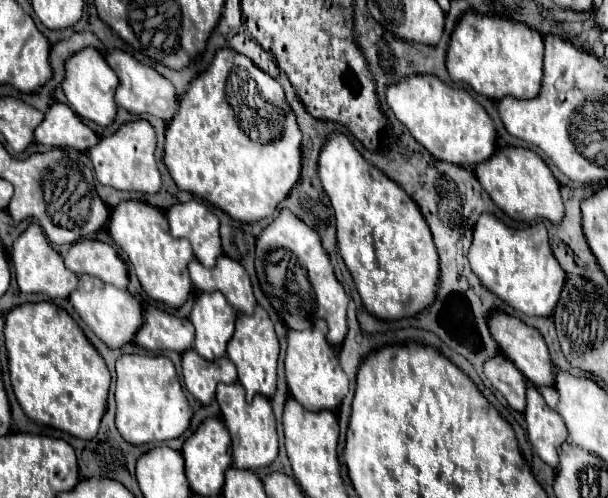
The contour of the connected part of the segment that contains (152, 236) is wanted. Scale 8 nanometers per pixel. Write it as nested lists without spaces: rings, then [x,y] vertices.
[[[123,200],[113,208],[107,230],[113,242],[127,252],[131,264],[135,266],[135,274],[151,300],[179,308],[189,298],[193,284],[187,272],[187,264],[193,260],[193,250],[189,240],[173,238],[169,234],[169,224],[159,208],[139,200]]]

